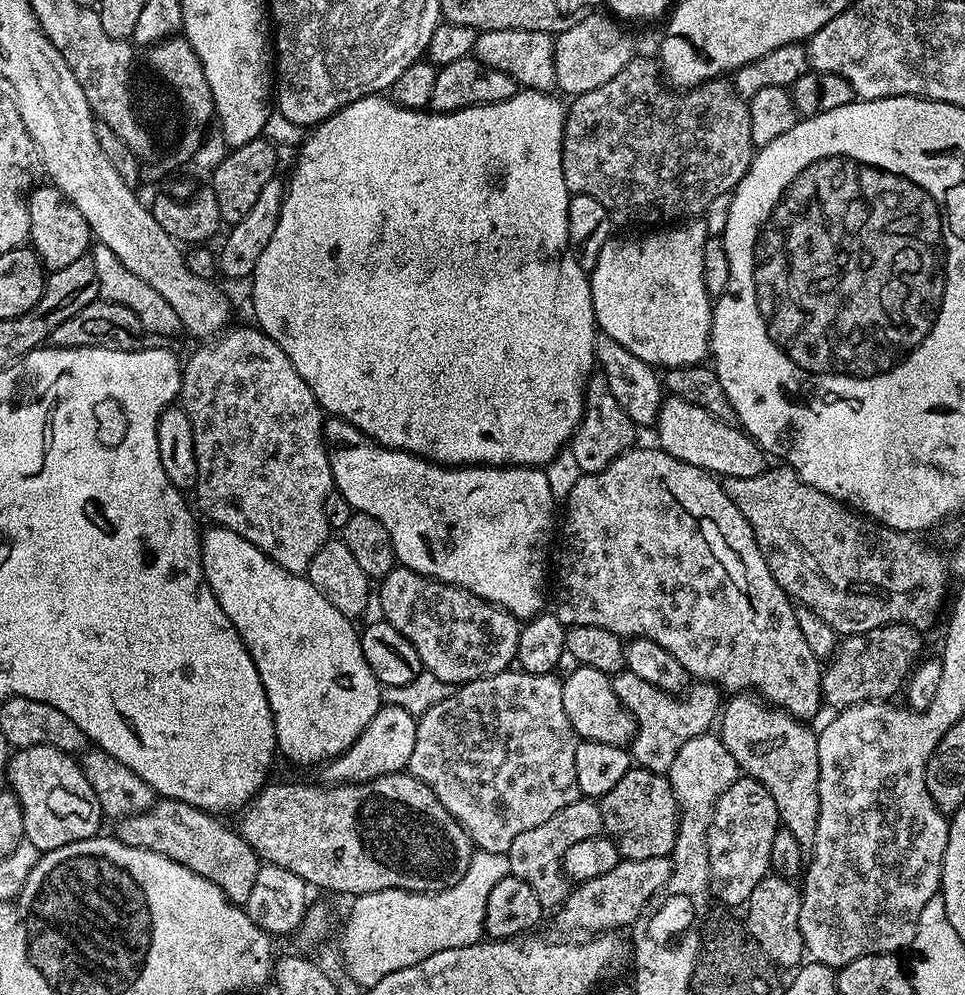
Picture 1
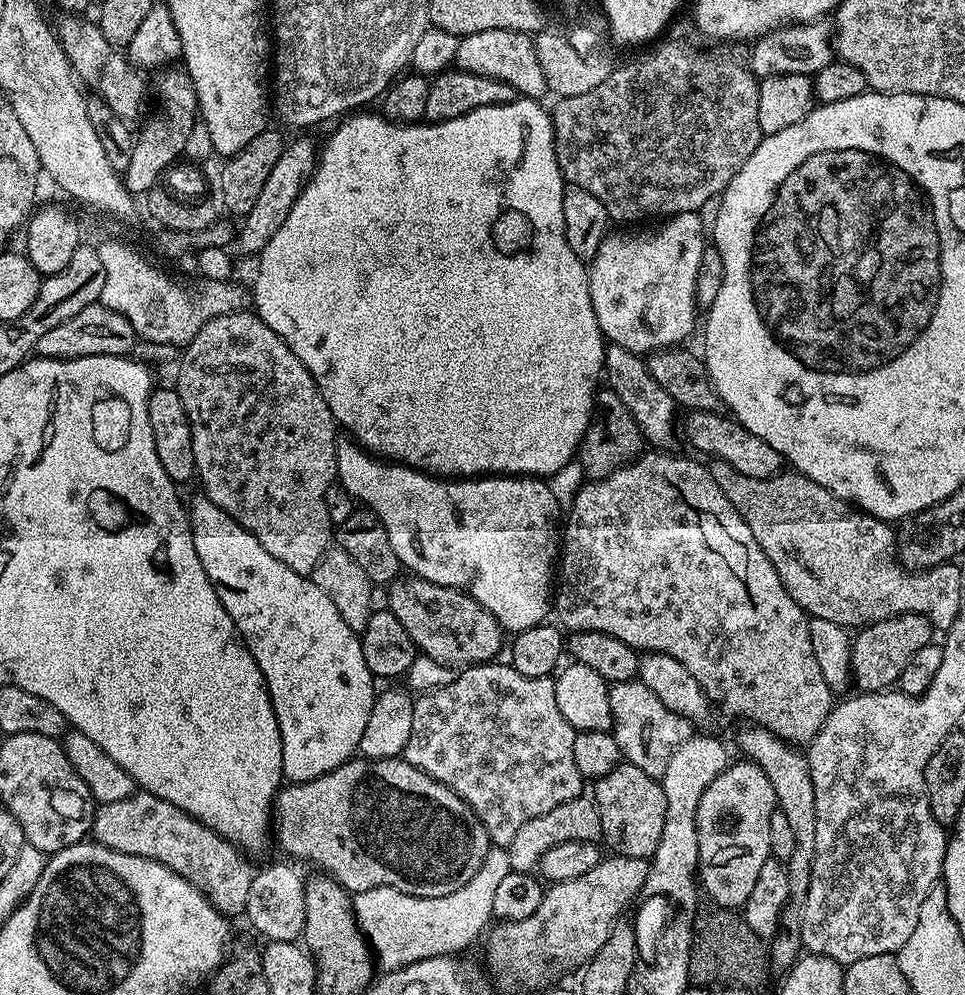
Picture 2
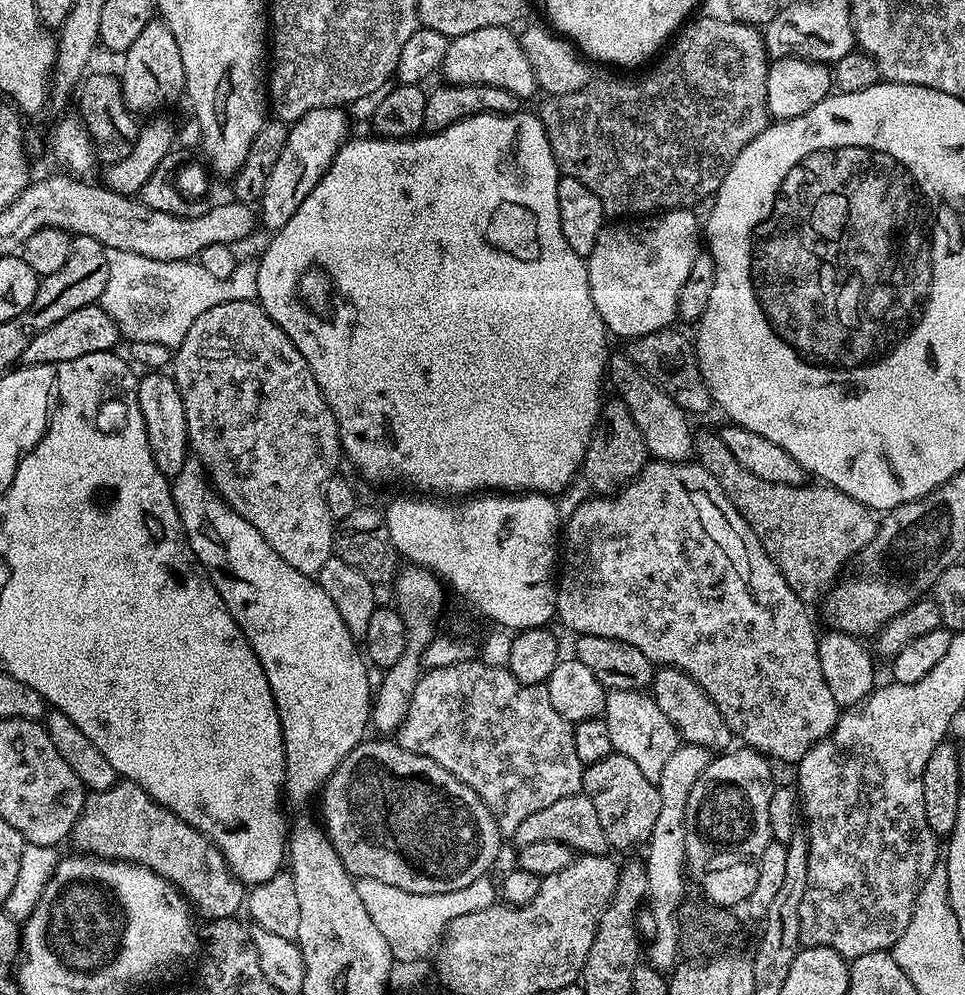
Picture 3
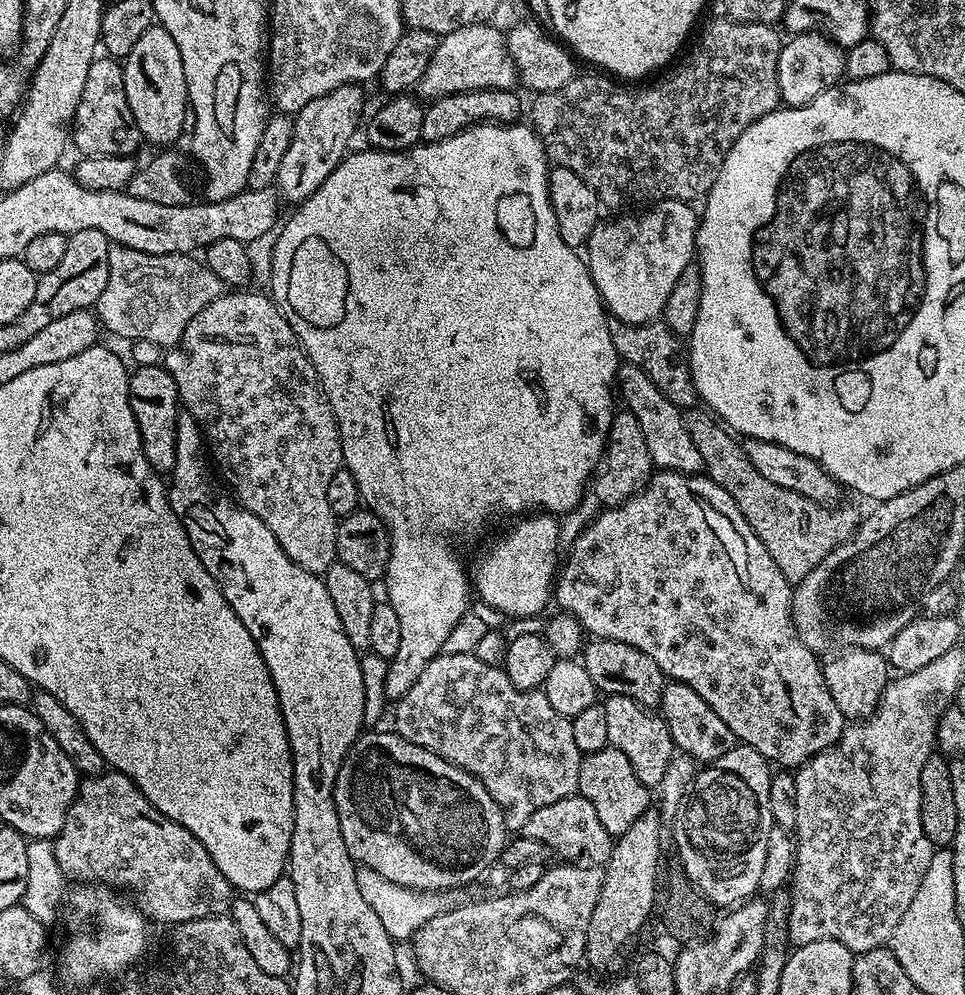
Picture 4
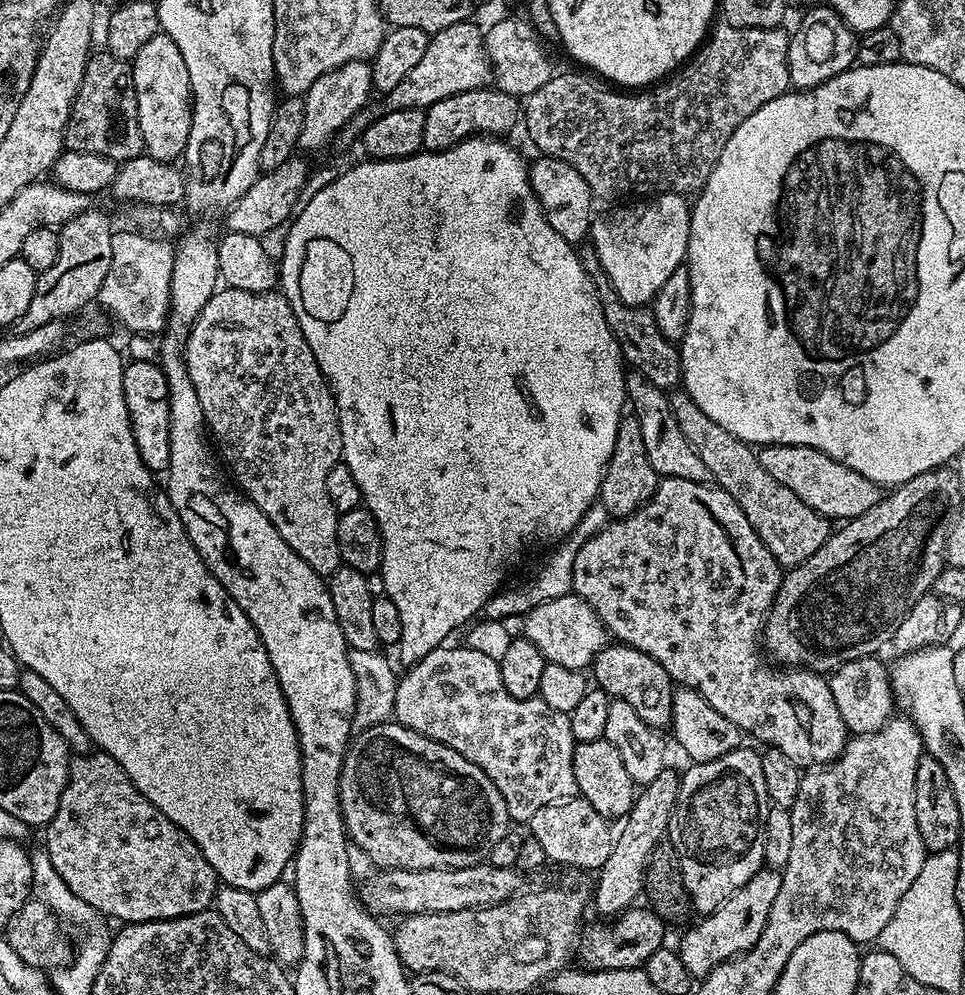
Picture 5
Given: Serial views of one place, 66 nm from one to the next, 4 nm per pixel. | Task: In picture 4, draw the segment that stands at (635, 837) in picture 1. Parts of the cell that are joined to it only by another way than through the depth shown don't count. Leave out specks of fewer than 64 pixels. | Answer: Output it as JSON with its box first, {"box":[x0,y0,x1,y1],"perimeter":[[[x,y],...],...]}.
{"box":[578,746,650,838],"perimeter":[[[609,746],[587,753],[580,761],[578,786],[579,795],[584,796],[585,802],[589,804],[585,805],[614,838],[626,834],[626,830],[630,830],[630,826],[634,826],[634,822],[638,822],[638,818],[642,818],[642,814],[650,808],[650,789],[638,778],[630,758],[626,758],[620,748]]]}

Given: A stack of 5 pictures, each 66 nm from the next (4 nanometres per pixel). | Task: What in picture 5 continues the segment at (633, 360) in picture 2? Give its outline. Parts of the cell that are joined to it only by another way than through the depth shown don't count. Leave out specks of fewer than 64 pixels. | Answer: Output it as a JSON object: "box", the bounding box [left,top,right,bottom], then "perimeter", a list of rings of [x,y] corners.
{"box":[624,371,712,484],"perimeter":[[[629,371],[624,377],[624,394],[630,405],[631,415],[638,418],[638,426],[642,426],[642,442],[646,442],[646,458],[650,458],[650,466],[654,466],[657,477],[686,478],[690,482],[707,484],[712,480],[710,470],[706,470],[706,462],[698,458],[694,446],[686,442],[686,434],[678,430],[678,422],[670,410],[669,393],[665,389],[654,386],[650,378]]]}

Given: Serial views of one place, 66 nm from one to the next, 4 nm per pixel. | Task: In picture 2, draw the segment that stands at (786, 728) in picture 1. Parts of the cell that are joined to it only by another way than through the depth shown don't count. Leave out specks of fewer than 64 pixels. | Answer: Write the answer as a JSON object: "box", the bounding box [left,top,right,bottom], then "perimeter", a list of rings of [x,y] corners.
{"box":[740,726,818,974],"perimeter":[[[744,726],[740,732],[740,748],[745,757],[751,760],[770,778],[774,786],[777,809],[786,814],[786,822],[794,833],[794,855],[786,861],[790,878],[790,898],[784,912],[780,915],[780,927],[770,940],[770,964],[780,974],[794,967],[802,955],[800,943],[800,913],[810,890],[810,874],[814,870],[814,854],[818,842],[818,814],[814,810],[814,782],[810,778],[808,757],[799,747],[787,744],[770,730],[755,726]]]}

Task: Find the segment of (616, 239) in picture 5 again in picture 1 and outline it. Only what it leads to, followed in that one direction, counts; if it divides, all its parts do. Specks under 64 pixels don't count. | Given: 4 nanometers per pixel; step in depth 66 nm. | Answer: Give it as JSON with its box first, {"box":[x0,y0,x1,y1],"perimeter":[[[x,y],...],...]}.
{"box":[590,218,714,370],"perimeter":[[[692,218],[675,226],[645,232],[648,233],[637,240],[609,238],[598,254],[598,262],[590,269],[596,327],[603,335],[614,338],[614,342],[622,342],[630,354],[660,370],[705,363],[710,356],[714,307],[713,297],[708,295],[702,278],[702,254],[709,238],[708,227],[703,219]]]}

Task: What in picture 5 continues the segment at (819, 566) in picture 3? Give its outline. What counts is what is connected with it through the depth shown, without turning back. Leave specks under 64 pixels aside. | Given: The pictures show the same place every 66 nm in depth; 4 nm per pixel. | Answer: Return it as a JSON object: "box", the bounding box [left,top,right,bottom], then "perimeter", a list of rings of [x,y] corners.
{"box":[669,390,830,569],"perimeter":[[[676,390],[669,395],[670,410],[678,422],[678,430],[686,434],[686,442],[694,446],[698,458],[706,462],[706,470],[710,470],[712,480],[746,514],[746,522],[758,534],[758,538],[770,550],[770,554],[780,565],[781,569],[796,568],[814,550],[818,550],[827,542],[830,535],[830,524],[823,516],[819,516],[794,490],[782,486],[765,470],[760,461],[757,449],[751,444],[734,438],[730,430],[722,430],[718,422],[706,418],[703,410],[698,410],[698,402],[690,398],[683,390]]]}

